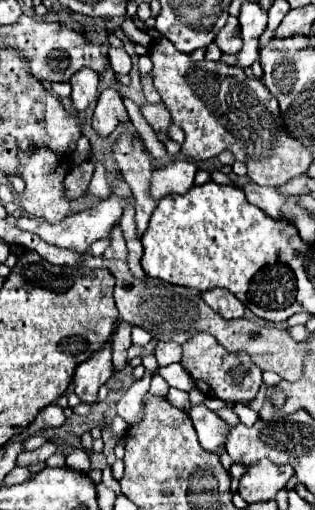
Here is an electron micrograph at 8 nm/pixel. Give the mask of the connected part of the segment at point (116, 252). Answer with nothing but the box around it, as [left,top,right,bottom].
[103,226,127,260]

